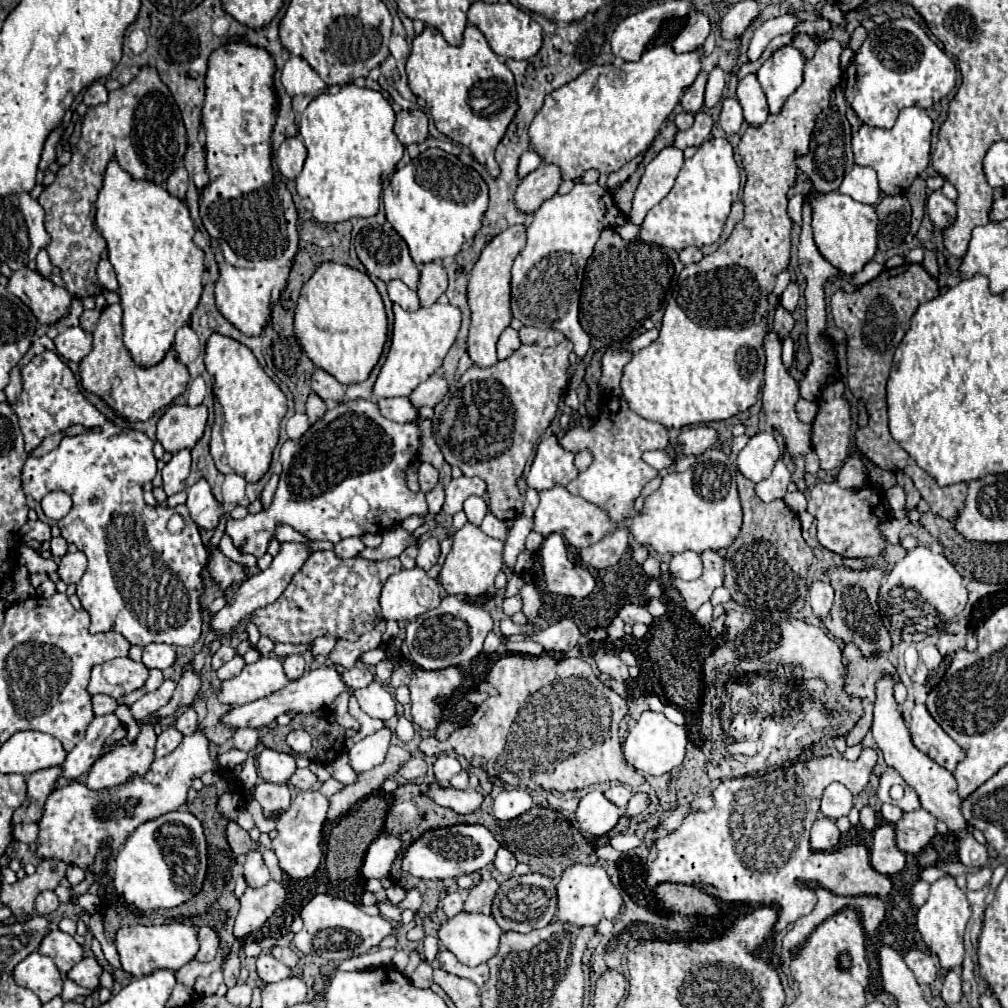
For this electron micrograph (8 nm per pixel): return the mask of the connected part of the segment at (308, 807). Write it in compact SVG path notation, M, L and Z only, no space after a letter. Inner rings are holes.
M306 790L306 792L298 792L286 814L278 820L276 824L278 836L272 840L272 850L278 856L280 868L286 876L294 880L308 878L320 866L322 860L320 840L322 840L322 826L326 820L326 812L328 812L328 798L324 798L316 790Z

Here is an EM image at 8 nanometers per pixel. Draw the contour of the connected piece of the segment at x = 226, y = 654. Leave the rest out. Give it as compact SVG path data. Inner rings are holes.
M222 644L222 646L214 652L214 656L212 656L212 670L218 670L218 668L220 668L224 662L228 662L234 654L236 654L236 650L234 650L232 646Z

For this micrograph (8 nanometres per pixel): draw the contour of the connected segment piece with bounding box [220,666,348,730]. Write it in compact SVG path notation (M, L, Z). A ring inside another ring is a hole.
M318 666L314 670L310 670L308 674L304 674L302 678L298 680L292 680L284 690L280 692L272 692L260 700L254 700L254 702L248 702L244 706L234 706L232 710L228 710L222 718L220 718L220 724L226 726L226 728L232 728L232 730L238 730L238 728L262 728L262 726L268 726L270 722L274 722L280 714L288 714L288 712L296 712L296 714L308 714L308 712L316 712L320 708L326 708L334 702L334 698L348 690L348 686L340 680L340 674L334 670L334 668L328 668L328 666Z

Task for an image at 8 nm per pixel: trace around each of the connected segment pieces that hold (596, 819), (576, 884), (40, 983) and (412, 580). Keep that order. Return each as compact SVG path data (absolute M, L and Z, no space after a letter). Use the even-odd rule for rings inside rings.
M592 790L586 796L582 796L576 808L576 822L580 830L592 836L604 836L606 832L610 832L620 816L620 808L606 800L600 790Z
M572 864L572 868L566 868L556 880L556 898L556 918L574 926L594 926L602 918L614 920L622 908L622 898L602 866Z
M32 952L14 968L14 980L18 986L32 990L42 1002L52 1000L62 992L62 976L52 958Z
M422 568L392 574L382 588L380 608L386 620L414 620L440 604L440 584Z

